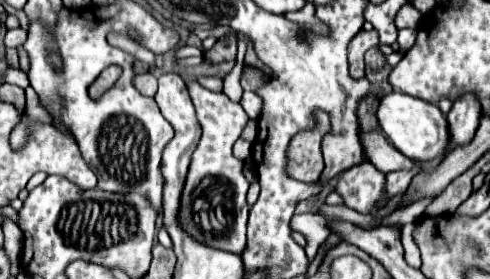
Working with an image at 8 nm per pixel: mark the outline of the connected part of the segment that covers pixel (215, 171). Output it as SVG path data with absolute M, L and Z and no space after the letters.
M196 79L188 81L186 87L202 125L202 139L192 155L186 187L182 193L182 227L186 227L186 231L190 231L190 235L194 235L200 243L240 255L246 247L246 221L250 209L246 203L246 191L250 183L244 177L244 161L234 157L232 145L244 131L250 117L240 103L232 103L224 93L214 93L202 87Z

